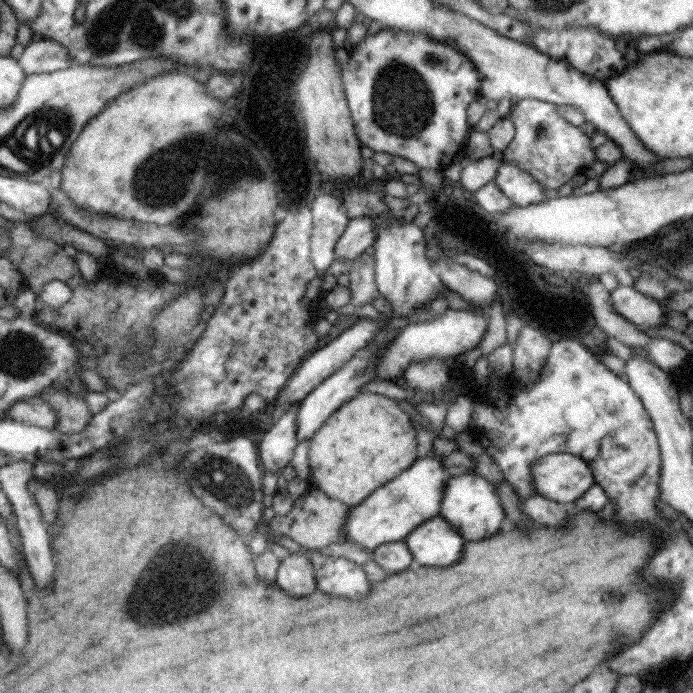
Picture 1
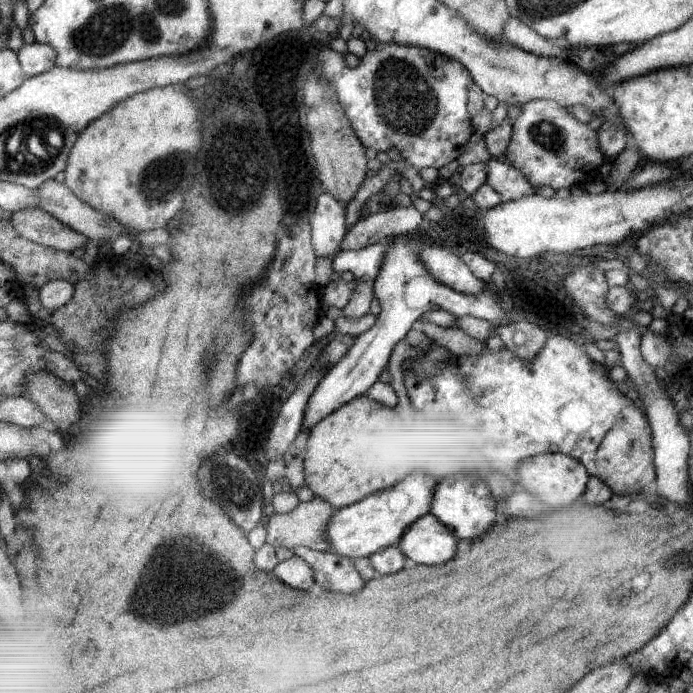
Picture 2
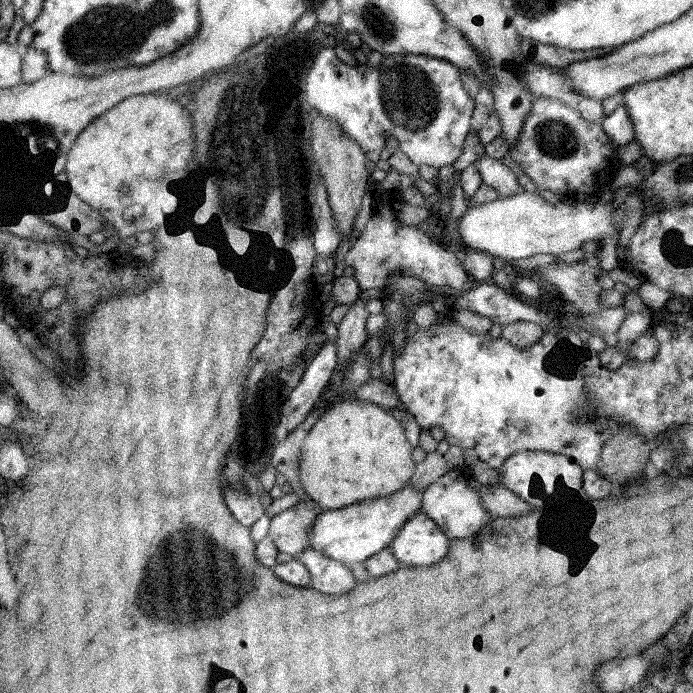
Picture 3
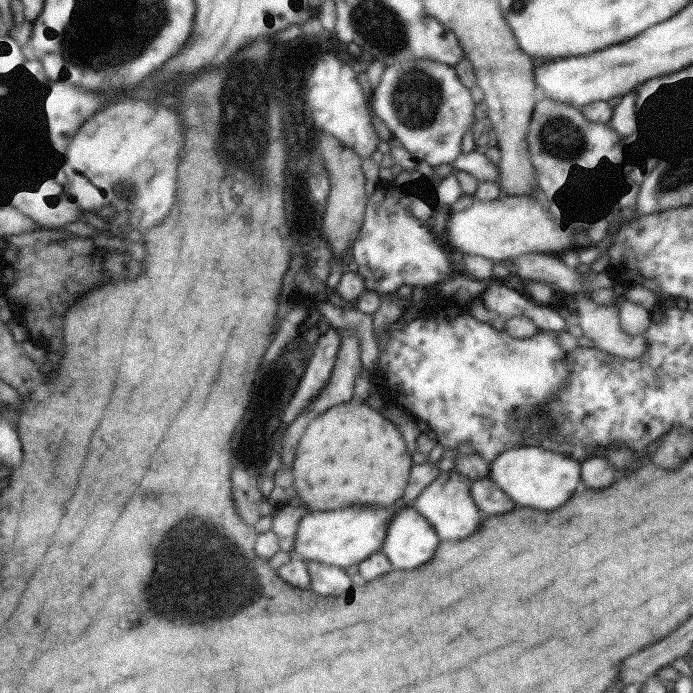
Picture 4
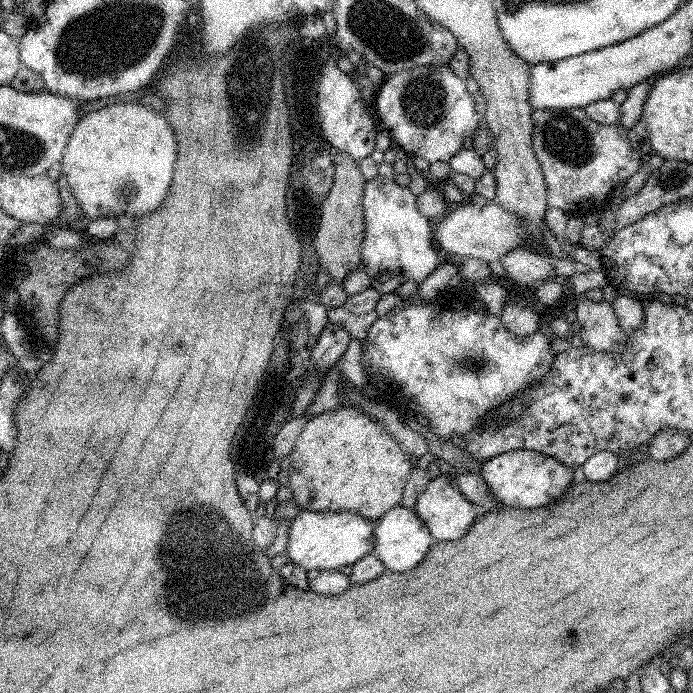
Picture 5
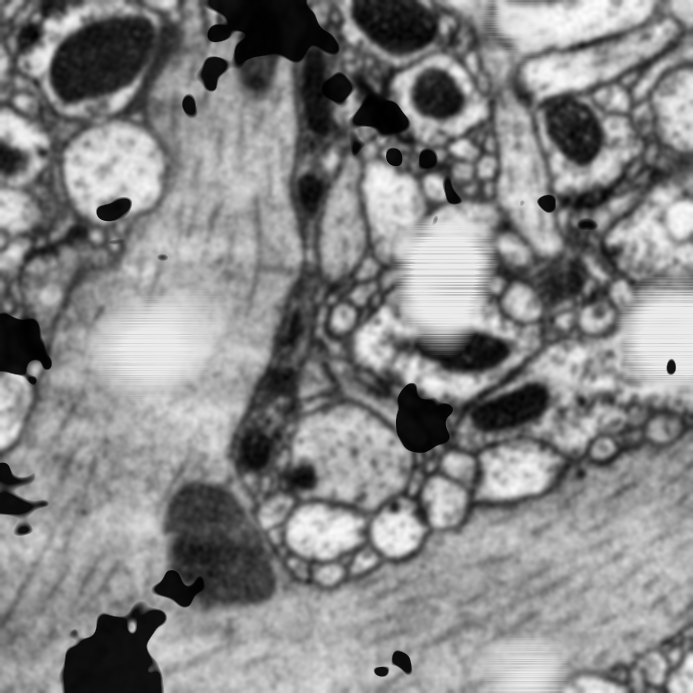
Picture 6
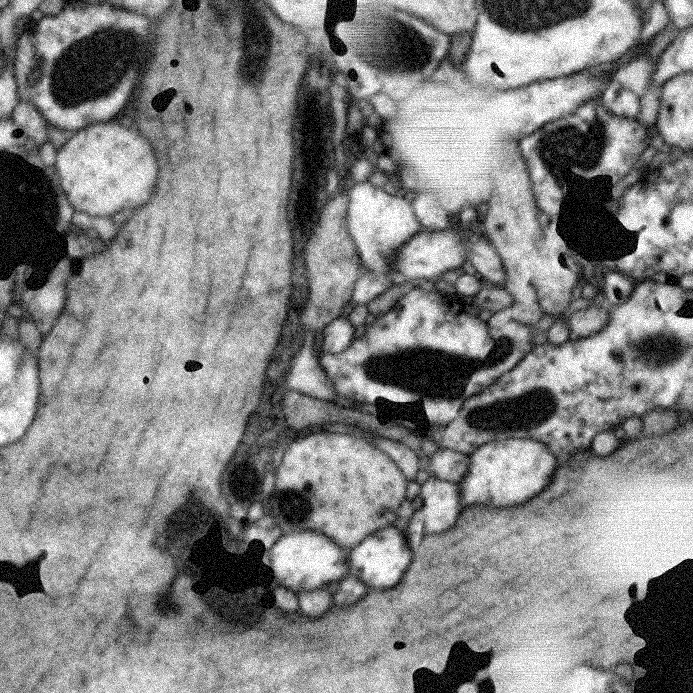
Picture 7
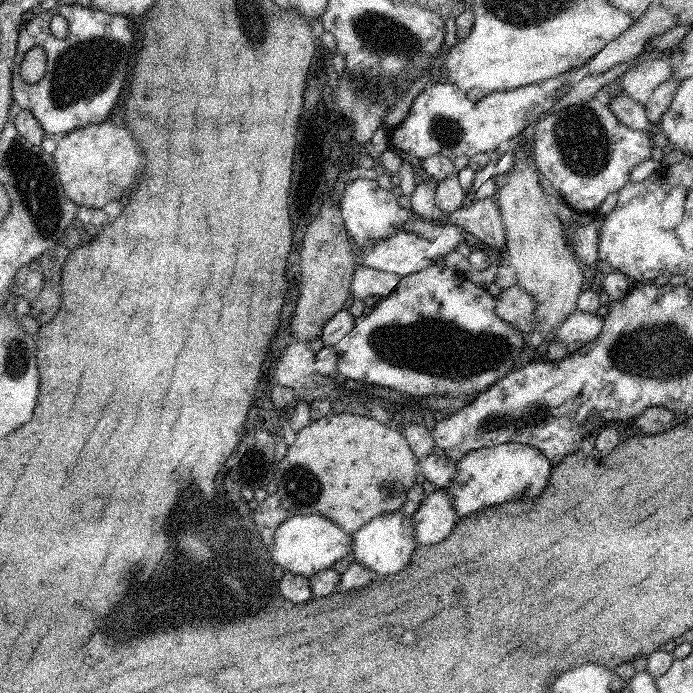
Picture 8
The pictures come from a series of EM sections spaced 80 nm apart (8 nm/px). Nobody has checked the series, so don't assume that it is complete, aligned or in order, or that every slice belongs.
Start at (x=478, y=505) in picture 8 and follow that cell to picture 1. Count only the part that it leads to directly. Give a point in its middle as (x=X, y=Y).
(x=563, y=478)

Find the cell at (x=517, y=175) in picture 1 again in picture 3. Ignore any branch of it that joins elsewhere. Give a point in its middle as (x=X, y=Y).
(x=494, y=173)

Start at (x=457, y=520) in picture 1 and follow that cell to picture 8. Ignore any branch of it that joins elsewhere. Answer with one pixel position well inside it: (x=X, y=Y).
(x=436, y=519)

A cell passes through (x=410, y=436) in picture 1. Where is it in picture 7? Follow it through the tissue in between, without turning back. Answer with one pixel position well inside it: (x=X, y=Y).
(x=335, y=483)

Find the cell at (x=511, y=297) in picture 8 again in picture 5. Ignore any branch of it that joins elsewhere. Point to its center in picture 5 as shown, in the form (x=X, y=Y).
(x=517, y=316)

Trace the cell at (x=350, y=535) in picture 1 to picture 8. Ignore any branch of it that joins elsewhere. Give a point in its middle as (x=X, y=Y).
(x=310, y=544)

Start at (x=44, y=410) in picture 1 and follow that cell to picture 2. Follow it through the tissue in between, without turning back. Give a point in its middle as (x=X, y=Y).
(x=19, y=410)

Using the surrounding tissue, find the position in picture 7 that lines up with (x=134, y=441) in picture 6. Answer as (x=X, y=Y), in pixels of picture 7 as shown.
(x=126, y=467)

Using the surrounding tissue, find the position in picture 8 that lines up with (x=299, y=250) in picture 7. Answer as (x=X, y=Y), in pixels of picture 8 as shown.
(x=296, y=246)

